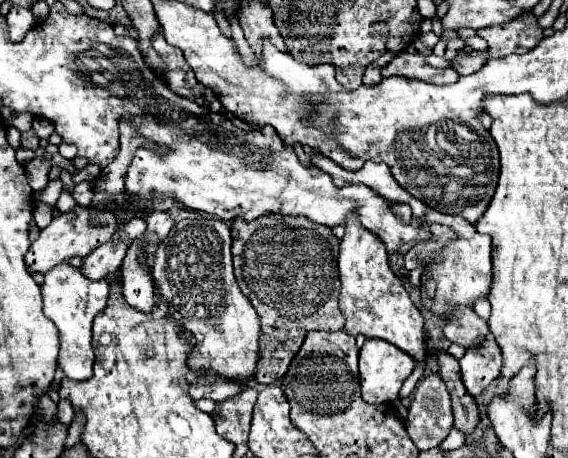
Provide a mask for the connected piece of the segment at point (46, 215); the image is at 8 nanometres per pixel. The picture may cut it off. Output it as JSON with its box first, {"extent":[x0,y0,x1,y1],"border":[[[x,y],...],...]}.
{"extent":[34,202,52,230],"border":[[[36,202],[34,204],[34,220],[36,220],[36,226],[42,230],[46,228],[50,222],[52,222],[52,208],[42,204],[42,202]]]}

